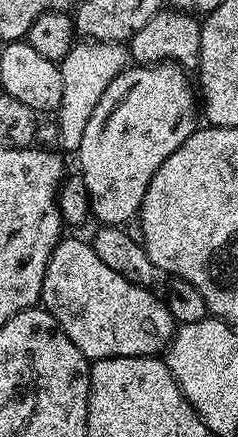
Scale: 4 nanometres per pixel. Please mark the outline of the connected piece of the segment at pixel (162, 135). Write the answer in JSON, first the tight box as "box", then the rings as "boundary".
{"box":[77,62,197,225],"boundary":[[[175,62],[128,66],[113,78],[113,82],[109,82],[109,90],[101,94],[101,102],[97,102],[97,110],[93,110],[89,126],[85,126],[85,138],[81,138],[81,146],[77,150],[79,168],[83,171],[81,179],[91,201],[91,216],[99,219],[100,225],[126,225],[126,220],[138,213],[144,192],[161,162],[165,162],[165,158],[169,158],[169,154],[173,154],[173,150],[177,150],[185,138],[195,132],[197,92],[182,71],[186,72]]]}

